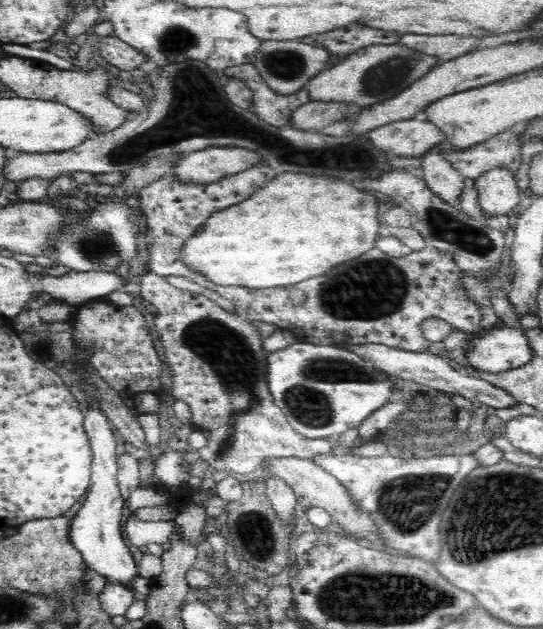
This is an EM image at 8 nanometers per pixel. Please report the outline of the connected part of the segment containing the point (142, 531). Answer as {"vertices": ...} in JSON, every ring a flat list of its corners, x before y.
{"vertices":[[134,512,131,513,130,517,126,523,126,529,124,529,126,537,131,539,131,542,141,547,142,545,147,545,148,543,166,543,172,533,174,533,174,521,140,521,134,518]]}

